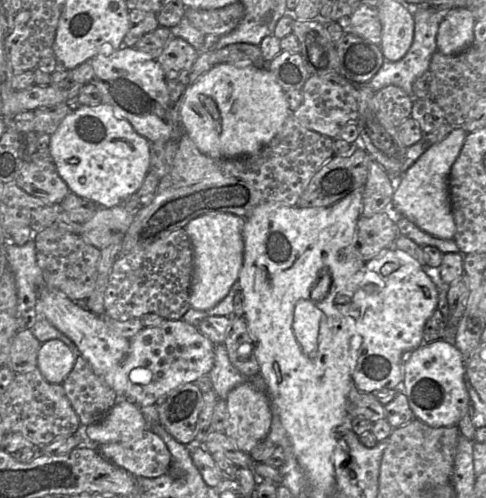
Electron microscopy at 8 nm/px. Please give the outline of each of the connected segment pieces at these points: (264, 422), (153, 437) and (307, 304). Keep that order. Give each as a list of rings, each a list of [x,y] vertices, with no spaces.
[[[246,381],[228,393],[226,405],[228,421],[224,434],[238,449],[249,454],[270,431],[269,399]]]
[[[150,429],[135,442],[111,442],[97,445],[108,461],[135,477],[156,478],[170,472],[171,453],[165,442]]]
[[[300,299],[294,309],[293,326],[304,354],[315,355],[322,311],[311,299]]]

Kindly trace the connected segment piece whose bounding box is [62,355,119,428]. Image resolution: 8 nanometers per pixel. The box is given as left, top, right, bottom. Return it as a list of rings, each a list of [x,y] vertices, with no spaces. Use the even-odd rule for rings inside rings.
[[[81,355],[62,386],[83,428],[102,420],[119,399]]]

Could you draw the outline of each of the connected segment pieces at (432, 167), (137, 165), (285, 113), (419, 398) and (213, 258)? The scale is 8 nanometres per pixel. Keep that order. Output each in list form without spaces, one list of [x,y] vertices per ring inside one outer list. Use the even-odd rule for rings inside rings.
[[[462,126],[454,127],[442,141],[425,150],[400,179],[392,179],[394,195],[389,213],[393,215],[394,212],[408,218],[421,230],[434,237],[454,239],[456,227],[449,193],[449,176],[467,134]]]
[[[103,102],[93,106],[75,105],[50,135],[48,148],[58,174],[70,192],[92,201],[98,207],[121,205],[128,196],[138,191],[150,169],[150,142],[138,134],[129,121],[117,115],[111,105]]]
[[[251,62],[220,63],[213,66],[202,74],[191,86],[187,88],[183,95],[180,107],[180,124],[183,133],[187,133],[196,147],[205,155],[212,158],[239,158],[256,154],[265,147],[275,135],[282,129],[286,119],[292,115],[289,104],[285,98],[285,91],[278,84],[275,76],[267,68],[256,67]]]
[[[438,339],[423,343],[406,357],[403,364],[401,391],[408,399],[414,418],[432,427],[456,426],[468,408],[465,363],[451,341]]]
[[[208,213],[191,220],[184,227],[193,249],[190,307],[196,310],[211,309],[227,296],[238,280],[243,264],[244,223],[244,217],[231,213]]]

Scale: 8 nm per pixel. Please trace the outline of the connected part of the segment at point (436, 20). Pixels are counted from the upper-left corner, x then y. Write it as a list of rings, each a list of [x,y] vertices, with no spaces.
[[[407,6],[414,17],[415,29],[414,29],[414,44],[411,45],[411,49],[406,53],[406,55],[399,61],[390,62],[384,60],[381,68],[372,77],[372,79],[366,83],[374,91],[379,91],[380,89],[394,85],[400,87],[404,90],[413,101],[415,97],[413,95],[413,83],[420,77],[423,73],[429,70],[429,65],[433,54],[437,51],[436,46],[436,36],[440,23],[446,17],[447,9],[436,9],[430,6]]]

